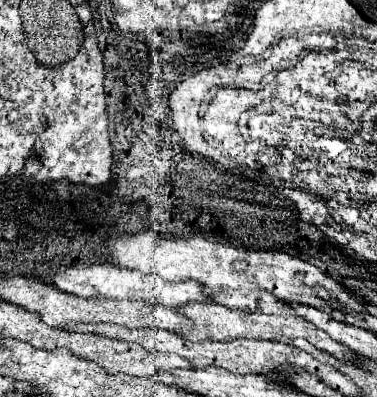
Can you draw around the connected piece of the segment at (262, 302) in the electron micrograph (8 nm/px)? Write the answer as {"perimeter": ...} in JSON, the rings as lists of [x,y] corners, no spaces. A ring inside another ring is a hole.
{"perimeter":[[[261,293],[261,299],[259,299],[259,311],[257,313],[245,313],[245,311],[239,311],[239,309],[229,309],[229,307],[223,307],[223,305],[217,305],[217,303],[209,303],[209,305],[185,305],[185,309],[179,309],[181,315],[189,317],[197,331],[213,337],[215,341],[229,341],[229,339],[281,339],[281,337],[287,337],[287,339],[307,339],[309,343],[313,343],[317,349],[321,351],[327,351],[331,353],[333,357],[339,357],[341,361],[353,361],[353,363],[359,363],[361,357],[357,353],[353,353],[347,345],[341,345],[337,341],[333,341],[325,331],[317,329],[311,321],[307,321],[305,317],[297,315],[295,309],[287,303],[281,303],[277,301],[271,293]]]}

